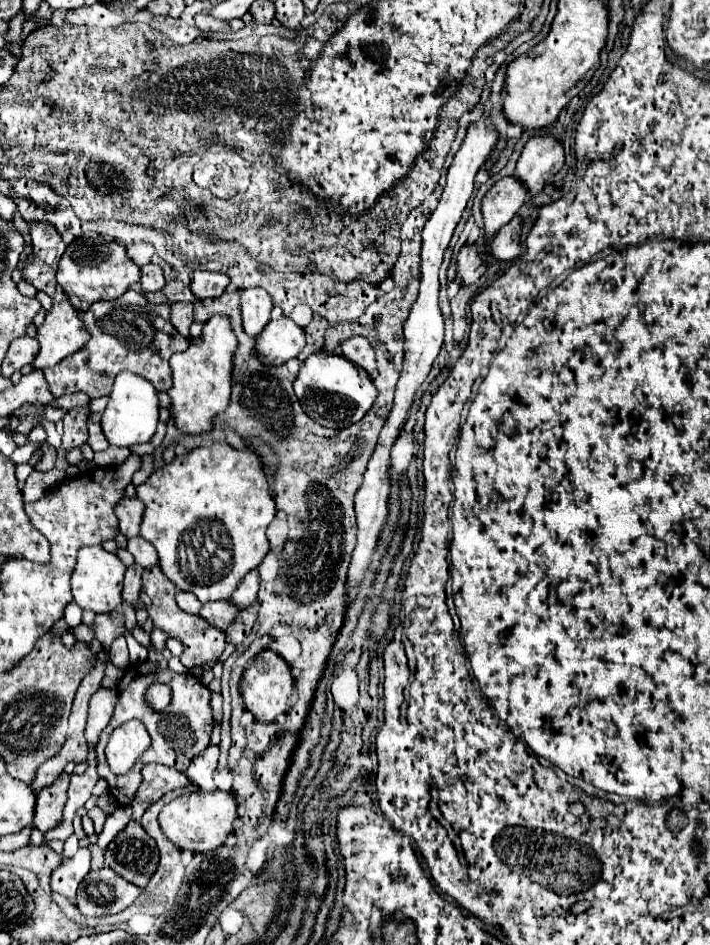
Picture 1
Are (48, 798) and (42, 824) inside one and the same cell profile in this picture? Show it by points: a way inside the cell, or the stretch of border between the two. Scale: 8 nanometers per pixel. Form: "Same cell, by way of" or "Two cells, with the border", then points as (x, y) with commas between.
Same cell, by way of (42, 810)

